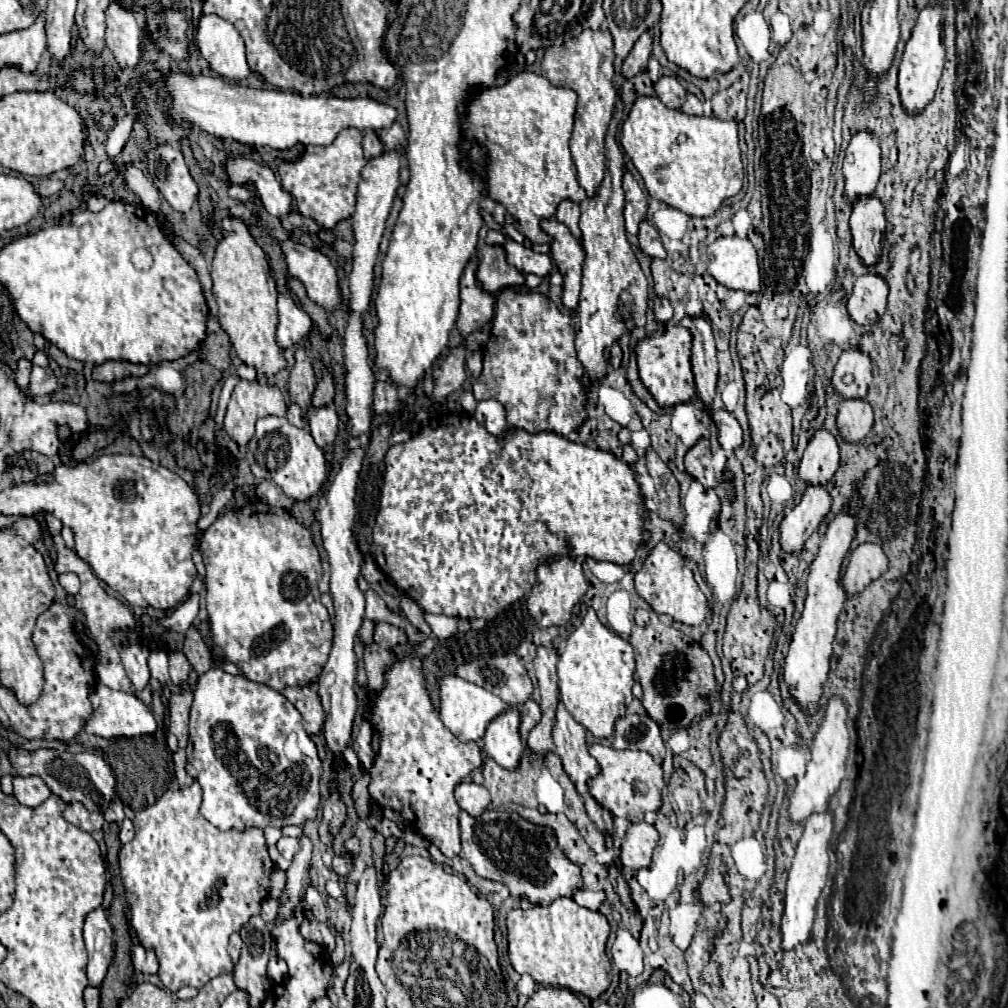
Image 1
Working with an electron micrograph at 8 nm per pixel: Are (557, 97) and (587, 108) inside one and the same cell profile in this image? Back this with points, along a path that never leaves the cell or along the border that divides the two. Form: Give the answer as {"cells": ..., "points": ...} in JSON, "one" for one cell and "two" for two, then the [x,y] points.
{"cells":"two","points":[[540,74],[549,79],[554,85],[572,88],[577,93],[576,112],[569,148],[574,165],[576,166],[577,180],[582,188]]}

